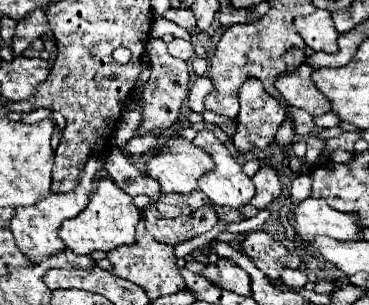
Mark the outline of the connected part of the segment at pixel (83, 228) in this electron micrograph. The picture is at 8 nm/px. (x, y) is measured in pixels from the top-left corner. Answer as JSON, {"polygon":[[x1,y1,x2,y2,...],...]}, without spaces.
{"polygon":[[112,178,96,180,96,192,90,196,88,208,72,220,62,222,58,236,76,254,90,254,94,250,110,252,122,244,134,244,134,228,140,220,140,210,134,206,132,196,116,186]]}

